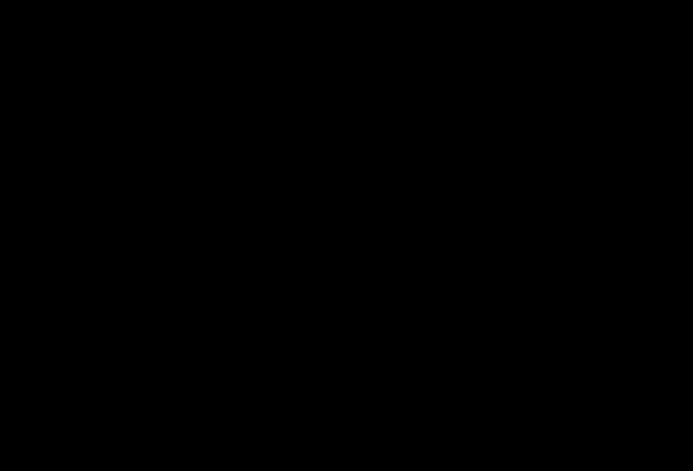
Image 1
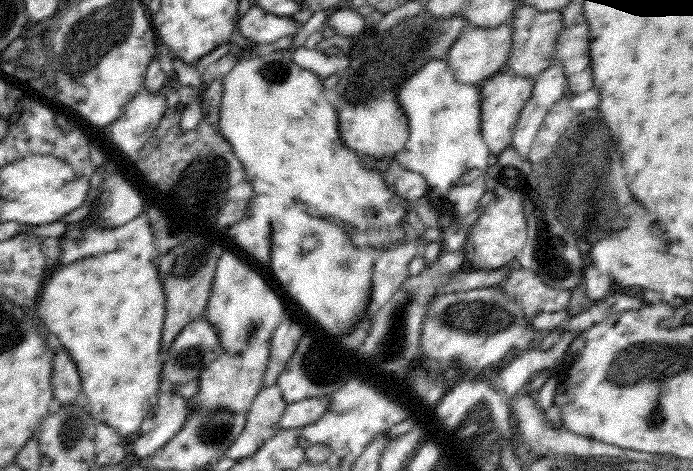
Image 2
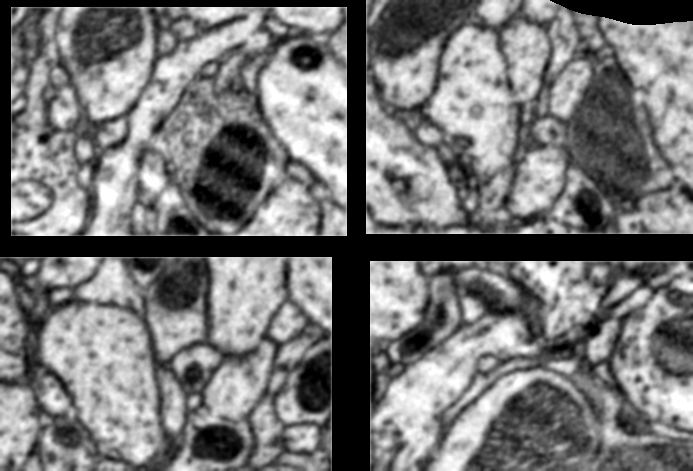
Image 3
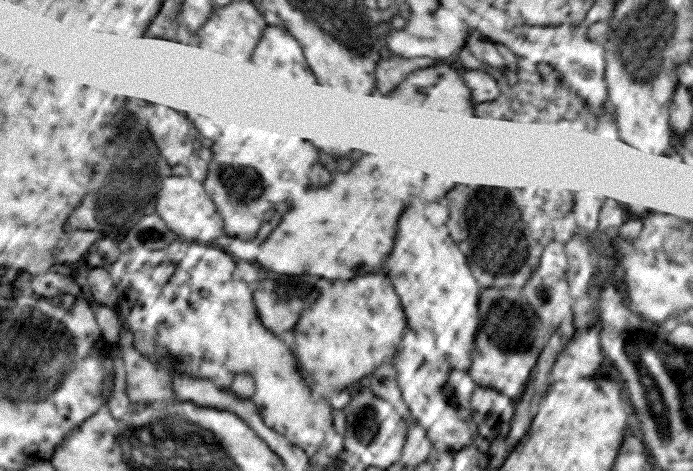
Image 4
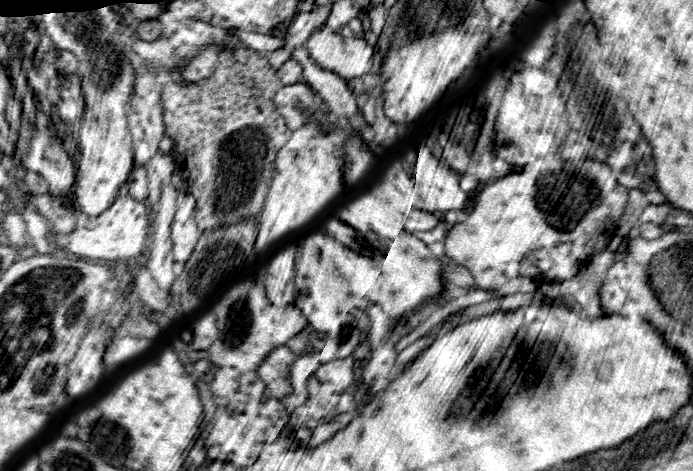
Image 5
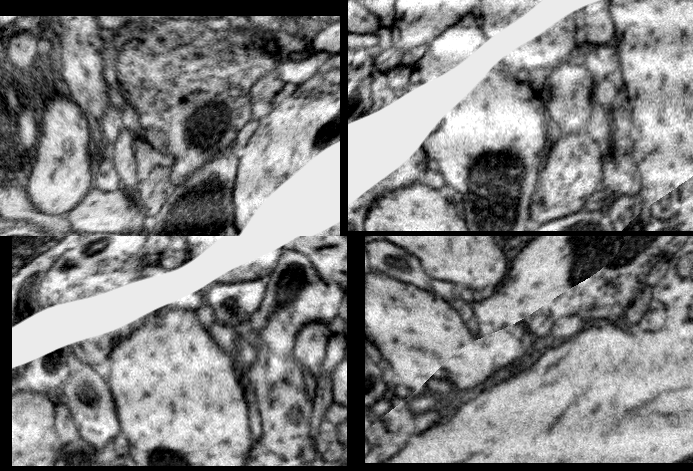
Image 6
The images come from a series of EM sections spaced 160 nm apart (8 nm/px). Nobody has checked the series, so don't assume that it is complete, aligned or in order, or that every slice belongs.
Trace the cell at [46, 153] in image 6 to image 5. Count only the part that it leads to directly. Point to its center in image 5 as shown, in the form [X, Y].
[78, 20]

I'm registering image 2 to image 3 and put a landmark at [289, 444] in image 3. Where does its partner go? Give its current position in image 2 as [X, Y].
[306, 417]

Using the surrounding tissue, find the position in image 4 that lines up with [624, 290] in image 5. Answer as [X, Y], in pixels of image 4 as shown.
[81, 371]

